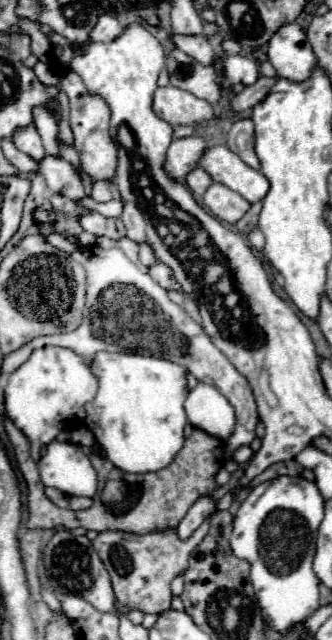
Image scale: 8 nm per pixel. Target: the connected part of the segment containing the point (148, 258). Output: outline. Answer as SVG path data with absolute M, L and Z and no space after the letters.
M140 242L140 264L142 266L154 266L156 264L156 256L154 256L154 250L146 244L146 242Z

